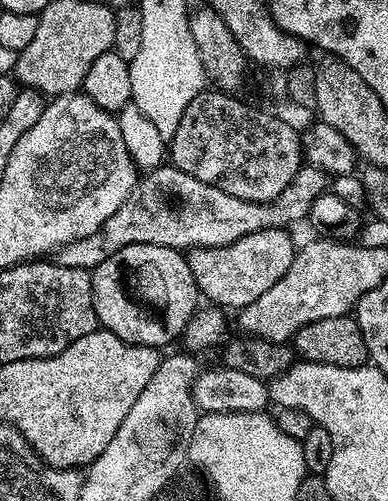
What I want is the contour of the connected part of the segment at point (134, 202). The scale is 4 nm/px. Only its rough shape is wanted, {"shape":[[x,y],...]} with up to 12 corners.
{"shape":[[166,162],[57,263],[116,250],[228,246],[289,229],[328,190],[303,166],[274,200],[232,198]]}

